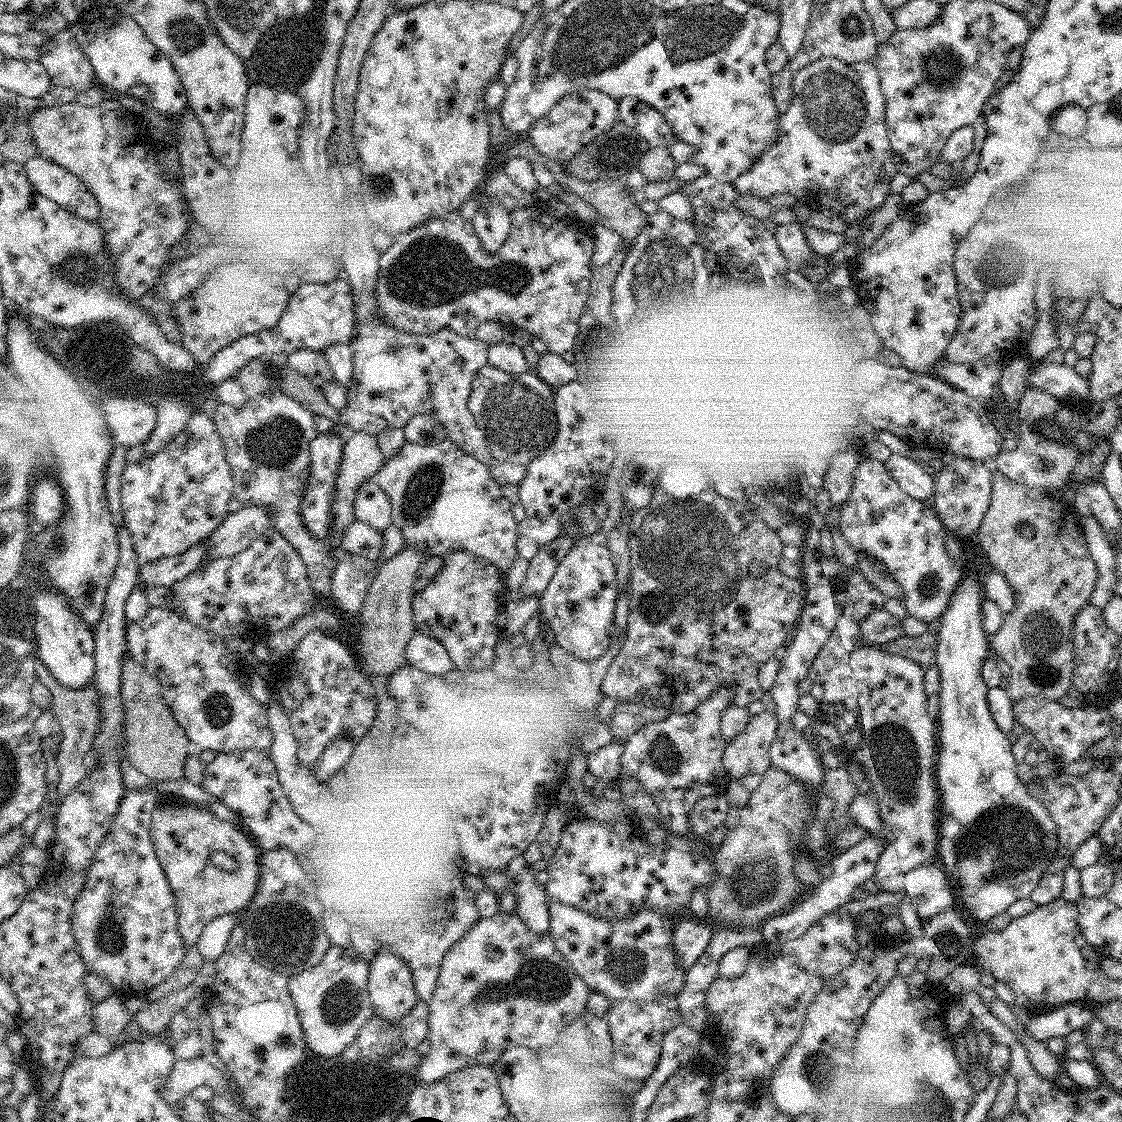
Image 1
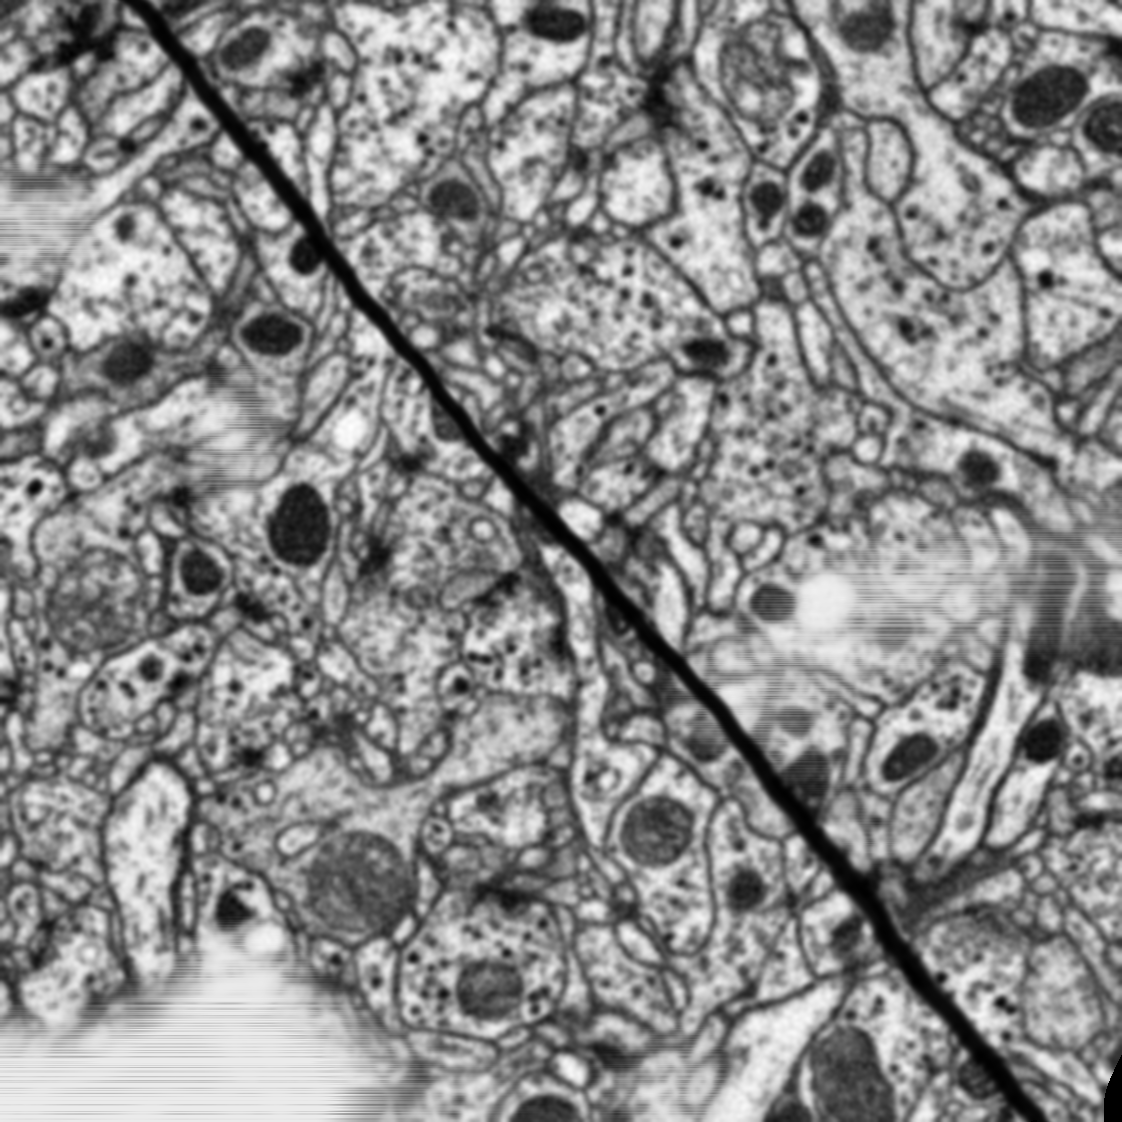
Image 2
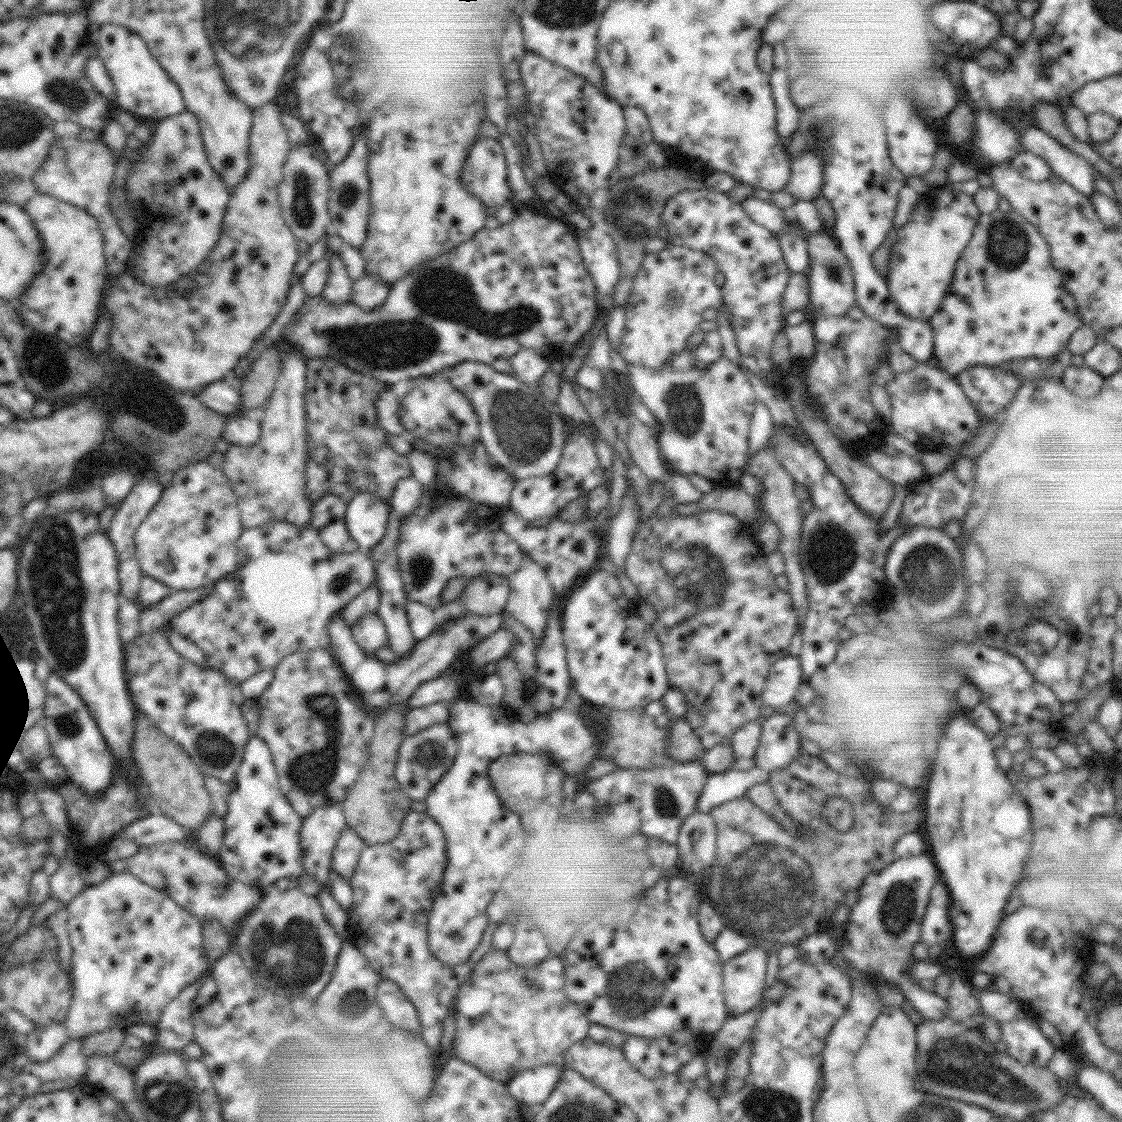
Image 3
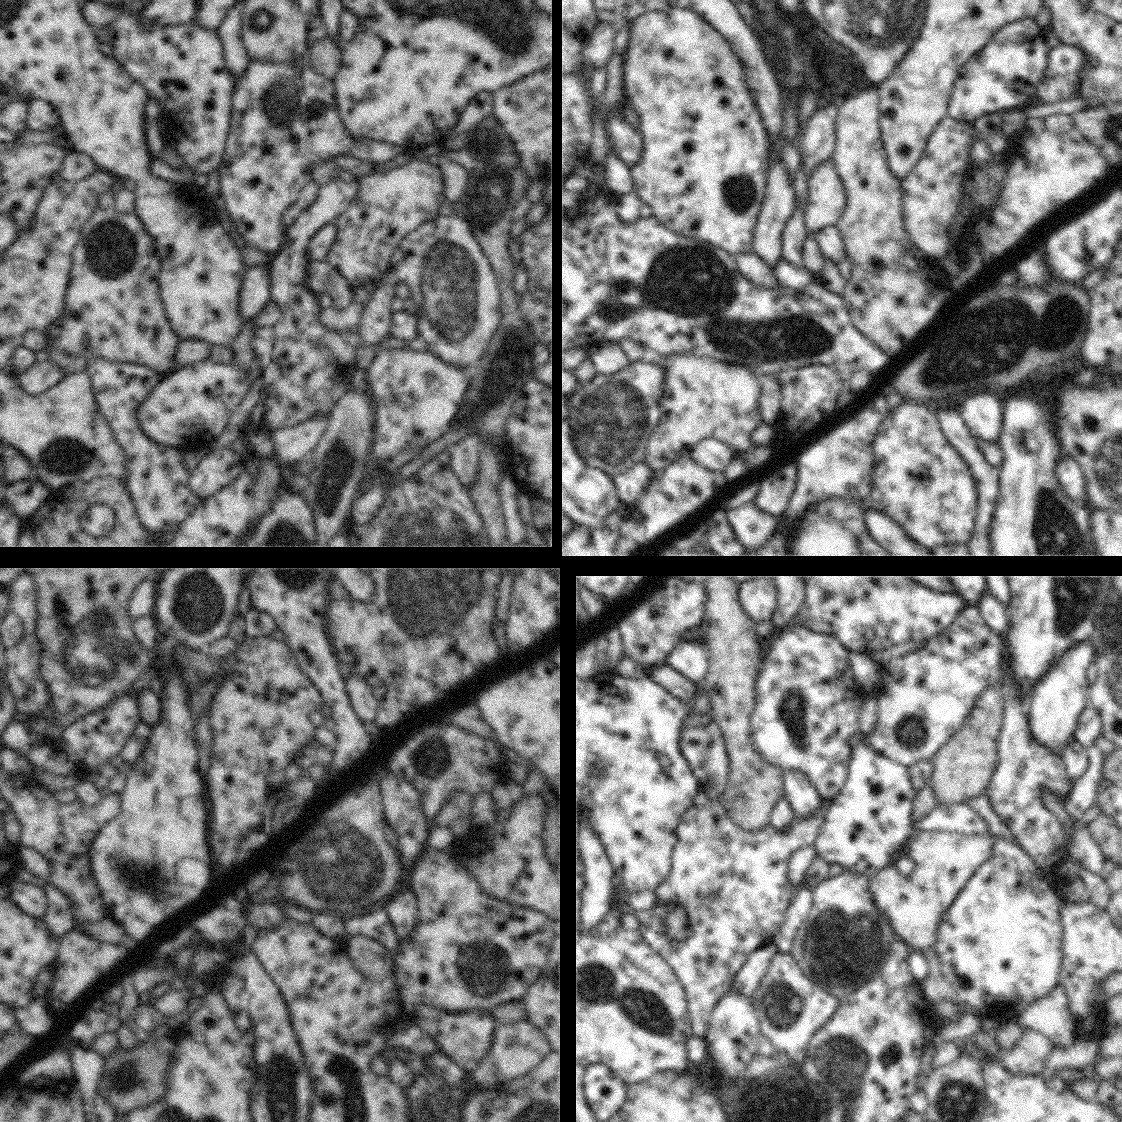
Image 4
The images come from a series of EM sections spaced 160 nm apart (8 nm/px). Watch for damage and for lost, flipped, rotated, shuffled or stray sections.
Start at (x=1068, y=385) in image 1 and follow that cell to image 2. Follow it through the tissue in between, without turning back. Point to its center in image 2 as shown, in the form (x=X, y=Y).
(x=41, y=382)

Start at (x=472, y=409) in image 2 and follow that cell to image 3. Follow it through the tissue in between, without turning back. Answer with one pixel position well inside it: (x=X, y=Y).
(x=640, y=444)

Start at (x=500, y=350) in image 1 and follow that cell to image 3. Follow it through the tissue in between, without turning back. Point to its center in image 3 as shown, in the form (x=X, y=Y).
(x=528, y=366)

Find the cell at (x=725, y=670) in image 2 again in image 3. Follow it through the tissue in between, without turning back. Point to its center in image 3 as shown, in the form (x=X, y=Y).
(x=369, y=635)

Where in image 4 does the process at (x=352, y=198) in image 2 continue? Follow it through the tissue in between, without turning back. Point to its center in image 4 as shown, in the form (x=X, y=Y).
(x=436, y=28)

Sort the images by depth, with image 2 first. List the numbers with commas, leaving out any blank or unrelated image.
2, 3, 4, 1

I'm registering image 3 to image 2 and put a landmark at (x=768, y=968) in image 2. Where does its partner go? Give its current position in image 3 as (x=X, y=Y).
(x=370, y=982)

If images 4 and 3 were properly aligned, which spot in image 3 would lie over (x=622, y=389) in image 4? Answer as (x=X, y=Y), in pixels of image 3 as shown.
(x=508, y=398)

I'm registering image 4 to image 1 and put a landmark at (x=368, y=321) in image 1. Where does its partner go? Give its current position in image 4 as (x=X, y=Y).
(x=760, y=331)

